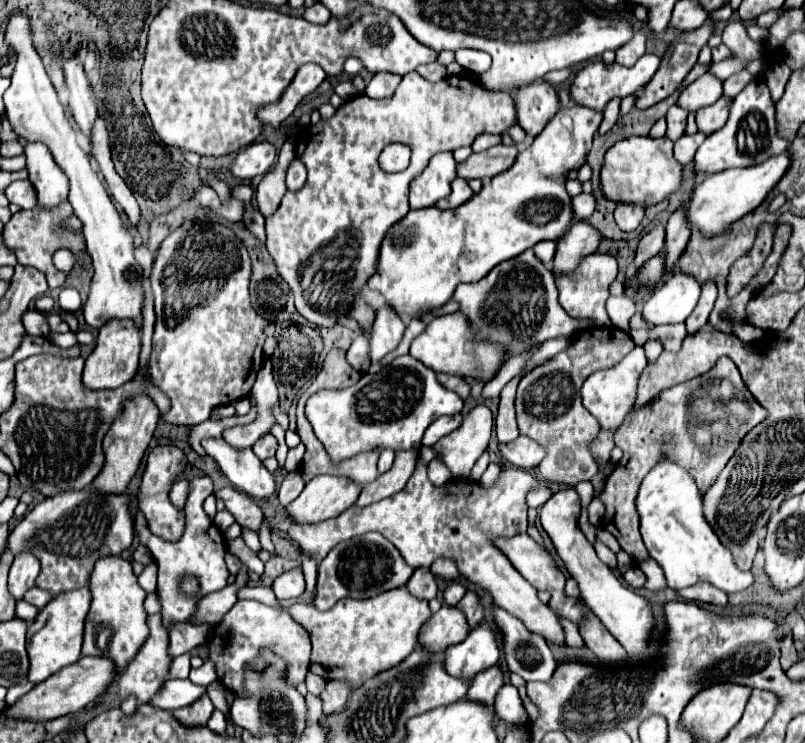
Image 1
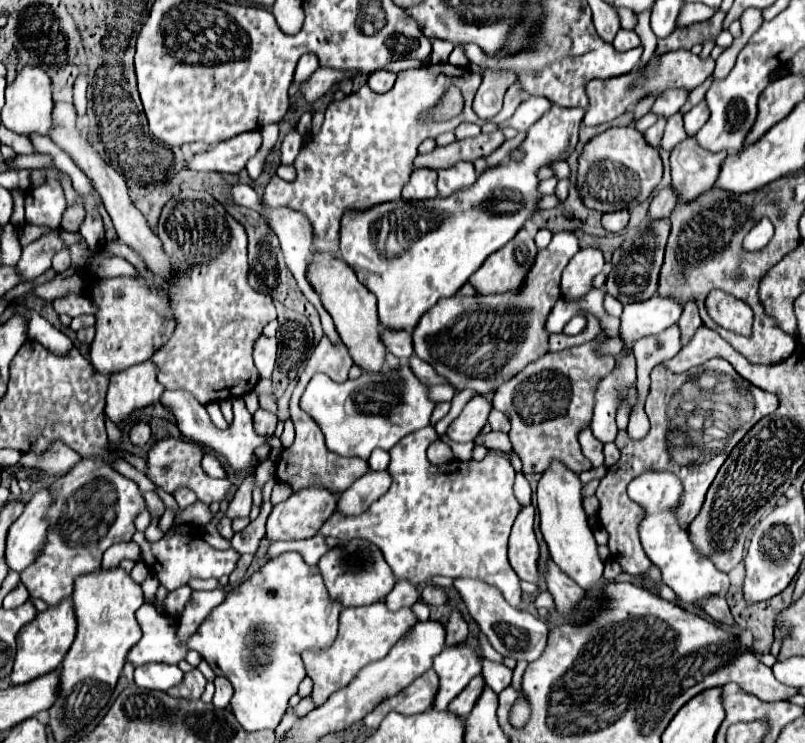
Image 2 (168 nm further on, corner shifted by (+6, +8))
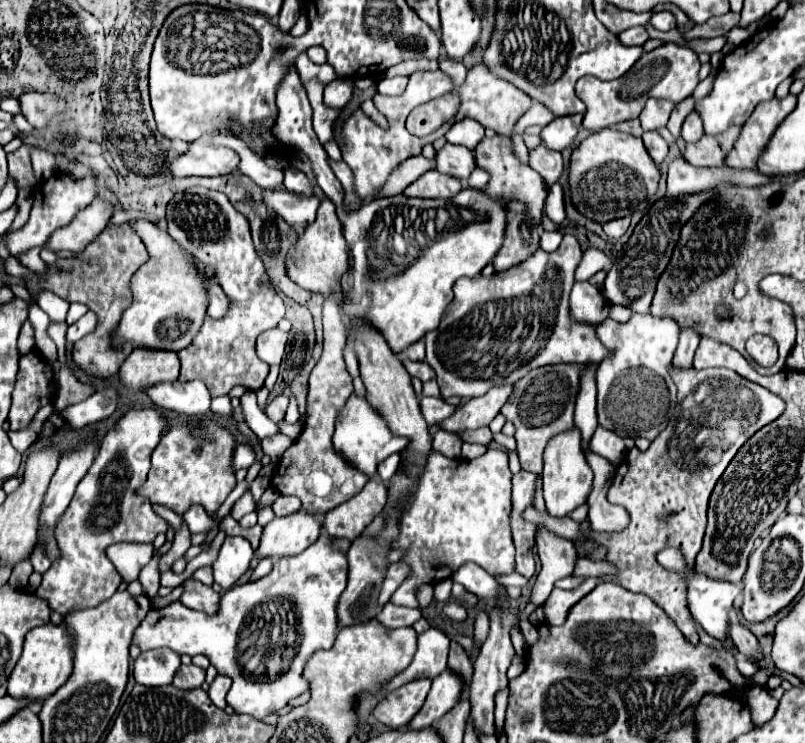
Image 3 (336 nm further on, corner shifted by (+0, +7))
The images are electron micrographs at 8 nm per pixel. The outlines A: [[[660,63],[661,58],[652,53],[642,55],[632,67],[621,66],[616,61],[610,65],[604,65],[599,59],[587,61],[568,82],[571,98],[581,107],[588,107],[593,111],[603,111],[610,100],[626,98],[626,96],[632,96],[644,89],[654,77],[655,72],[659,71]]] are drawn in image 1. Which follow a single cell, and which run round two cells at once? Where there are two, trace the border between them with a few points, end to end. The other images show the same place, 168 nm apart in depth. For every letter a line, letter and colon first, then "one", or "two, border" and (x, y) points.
A: one

